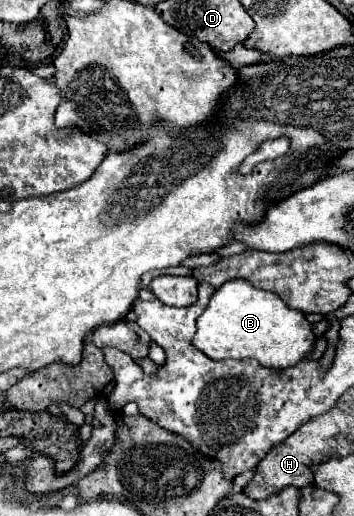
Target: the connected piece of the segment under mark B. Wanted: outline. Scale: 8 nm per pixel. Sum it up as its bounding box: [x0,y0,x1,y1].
[192,280,316,368]

